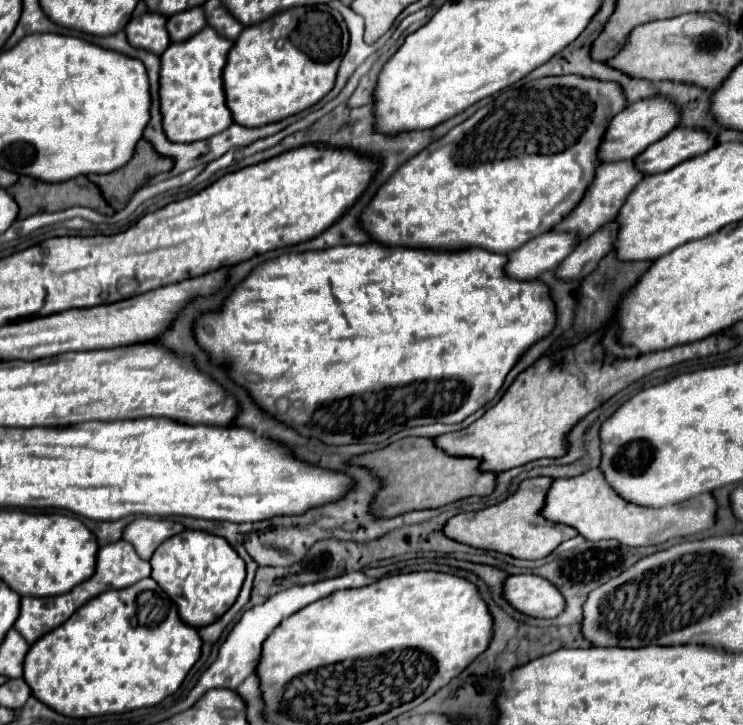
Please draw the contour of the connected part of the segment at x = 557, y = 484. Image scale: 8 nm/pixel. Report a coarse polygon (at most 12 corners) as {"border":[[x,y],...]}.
{"border":[[598,468],[554,480],[542,518],[586,540],[656,546],[714,524],[716,500],[642,508]]}

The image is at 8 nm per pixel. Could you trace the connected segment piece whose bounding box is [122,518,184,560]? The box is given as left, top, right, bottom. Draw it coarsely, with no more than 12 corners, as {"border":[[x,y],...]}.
{"border":[[134,518],[122,538],[140,558],[154,550],[182,524],[160,518]]}

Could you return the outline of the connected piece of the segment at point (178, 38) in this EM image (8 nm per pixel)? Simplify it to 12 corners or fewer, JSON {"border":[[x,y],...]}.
{"border":[[200,6],[166,22],[170,42],[184,42],[206,26]]}

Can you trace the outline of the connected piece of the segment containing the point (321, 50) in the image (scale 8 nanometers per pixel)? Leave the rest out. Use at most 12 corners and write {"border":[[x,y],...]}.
{"border":[[340,12],[242,30],[222,72],[240,126],[322,100],[348,50]]}

